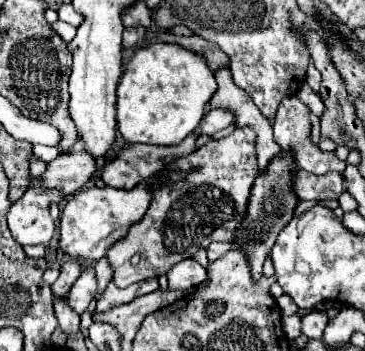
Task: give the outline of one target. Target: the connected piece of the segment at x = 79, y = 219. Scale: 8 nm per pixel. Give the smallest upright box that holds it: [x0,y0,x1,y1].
[59,177,153,261]

